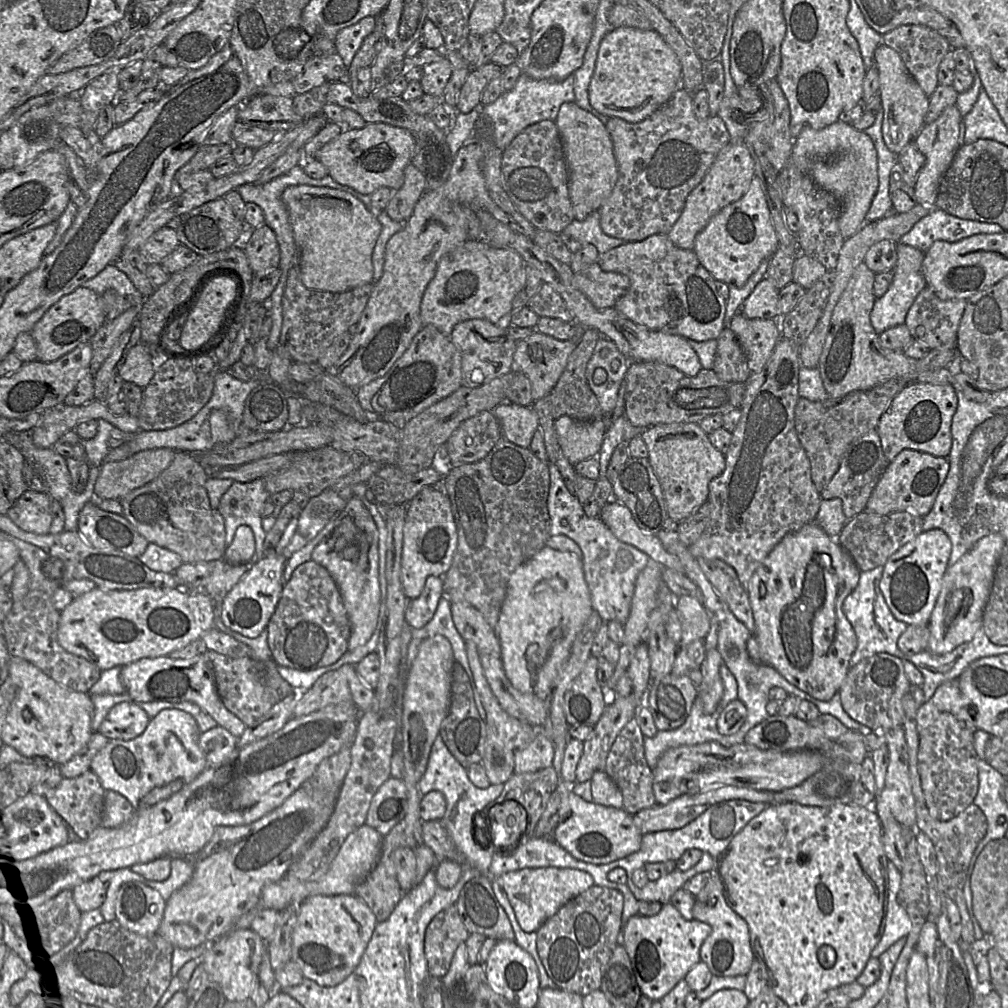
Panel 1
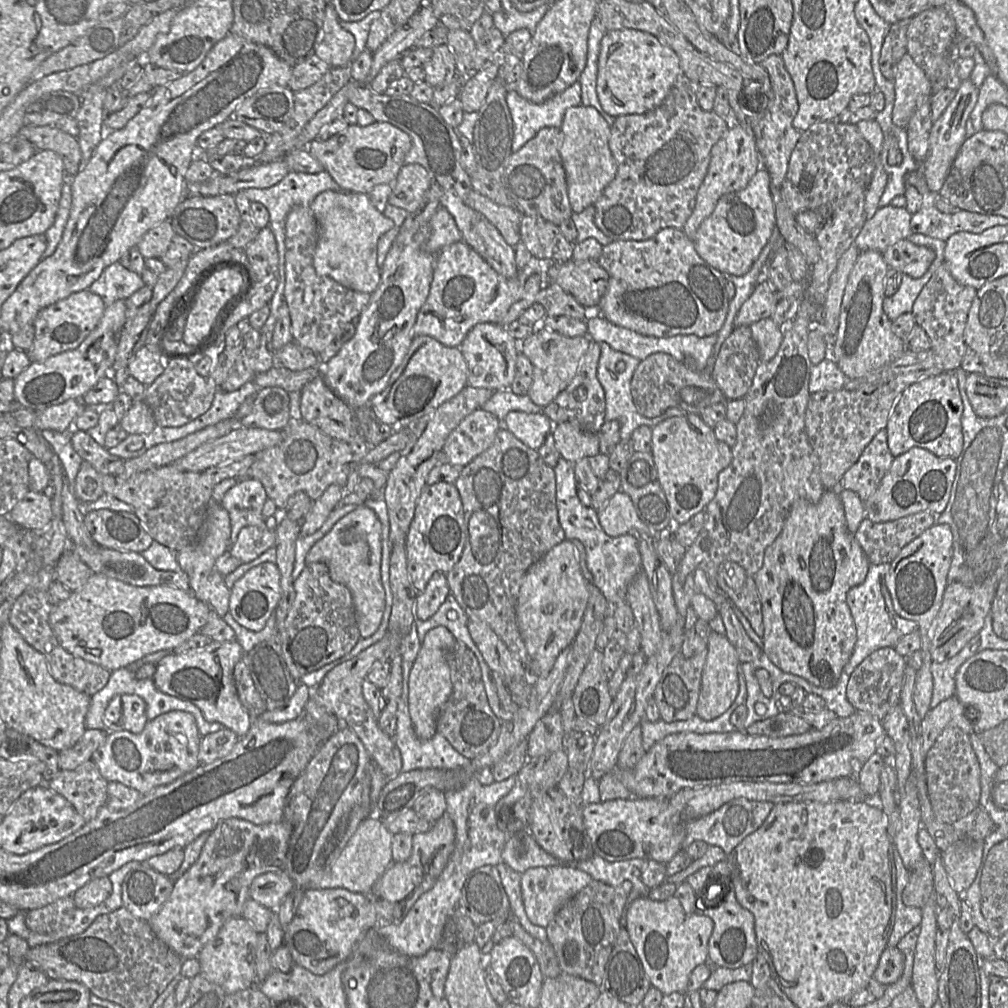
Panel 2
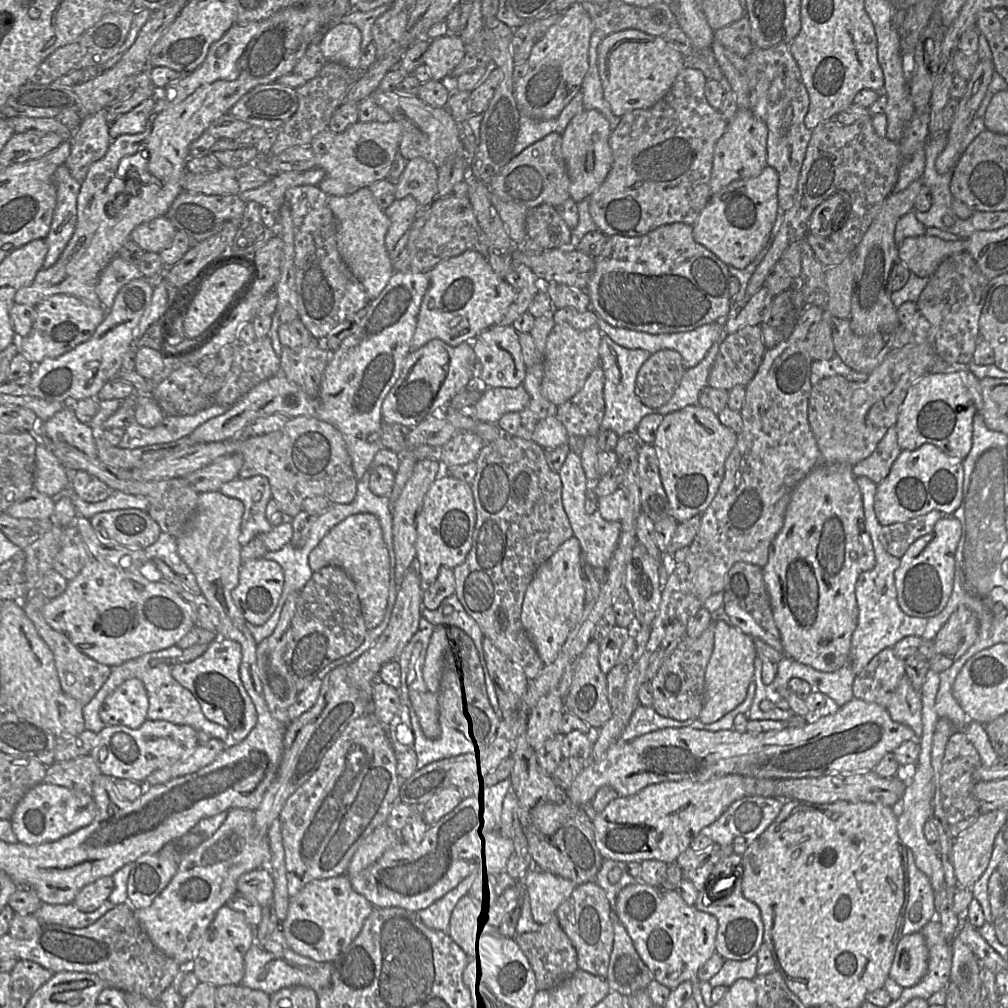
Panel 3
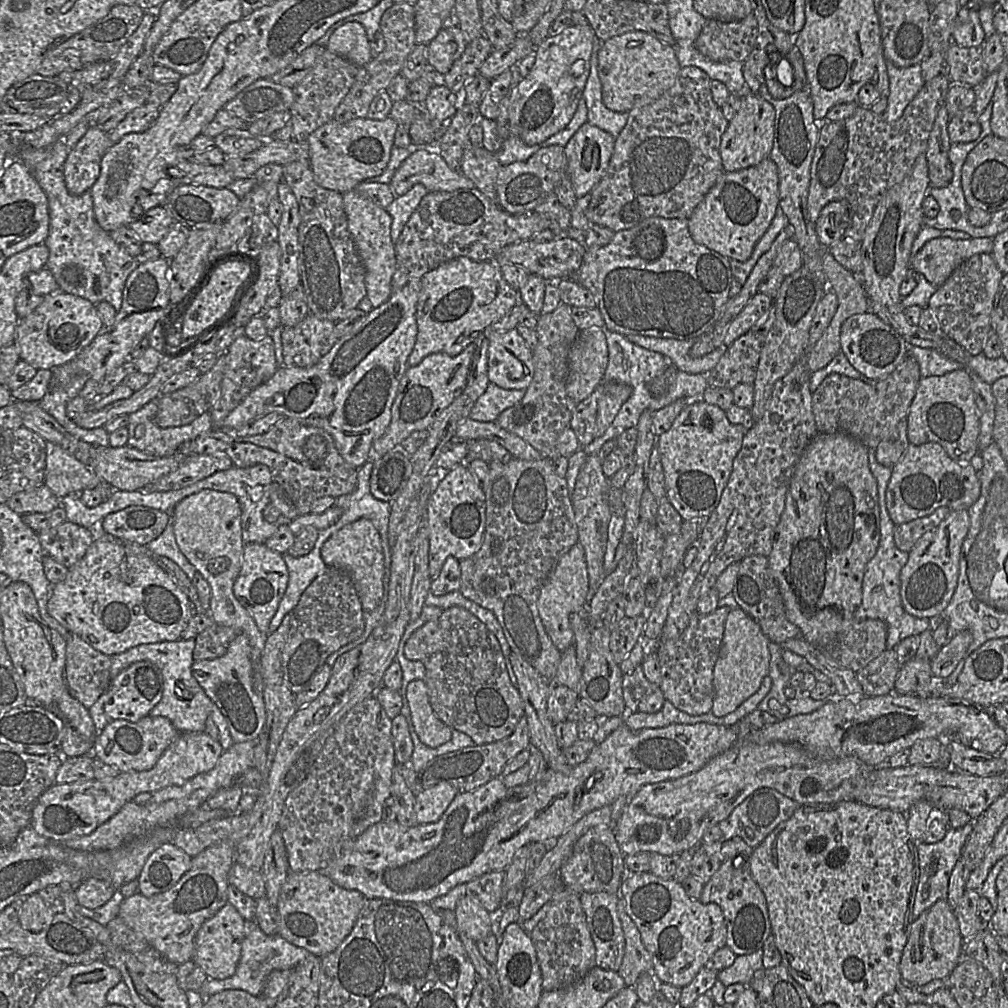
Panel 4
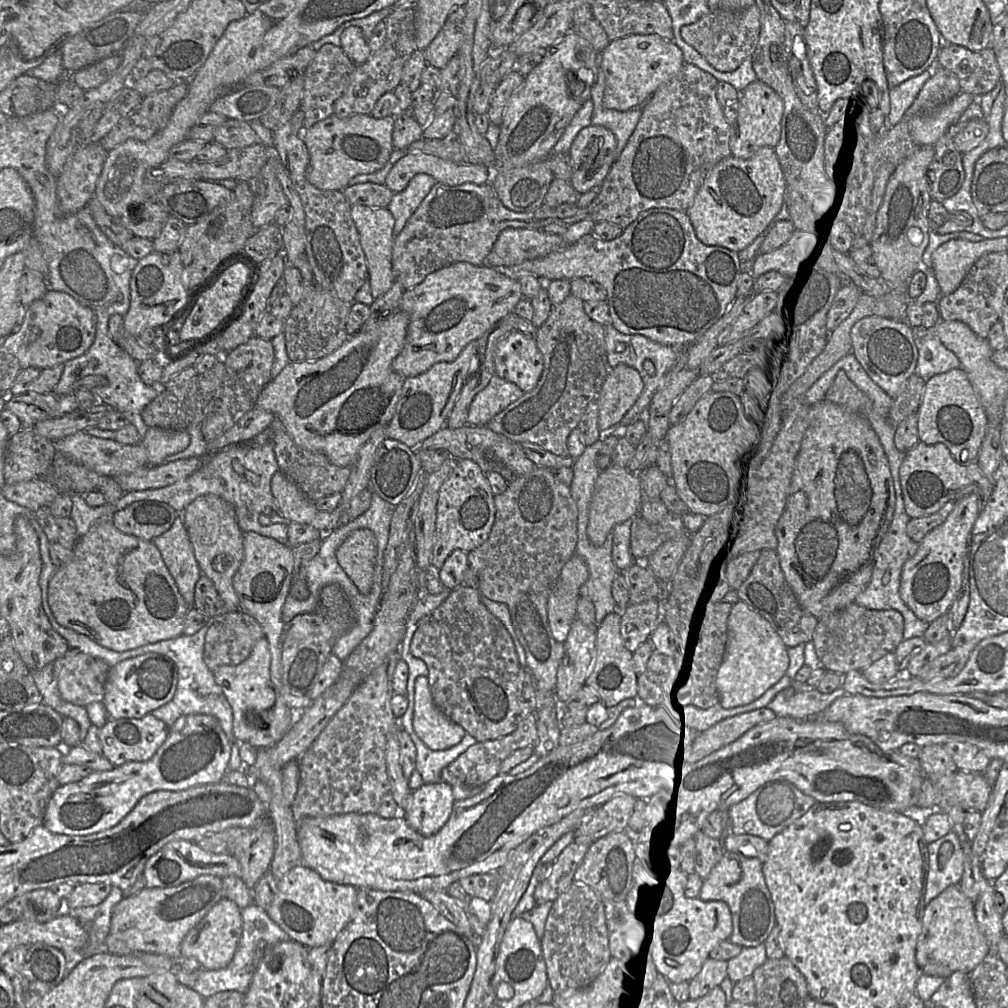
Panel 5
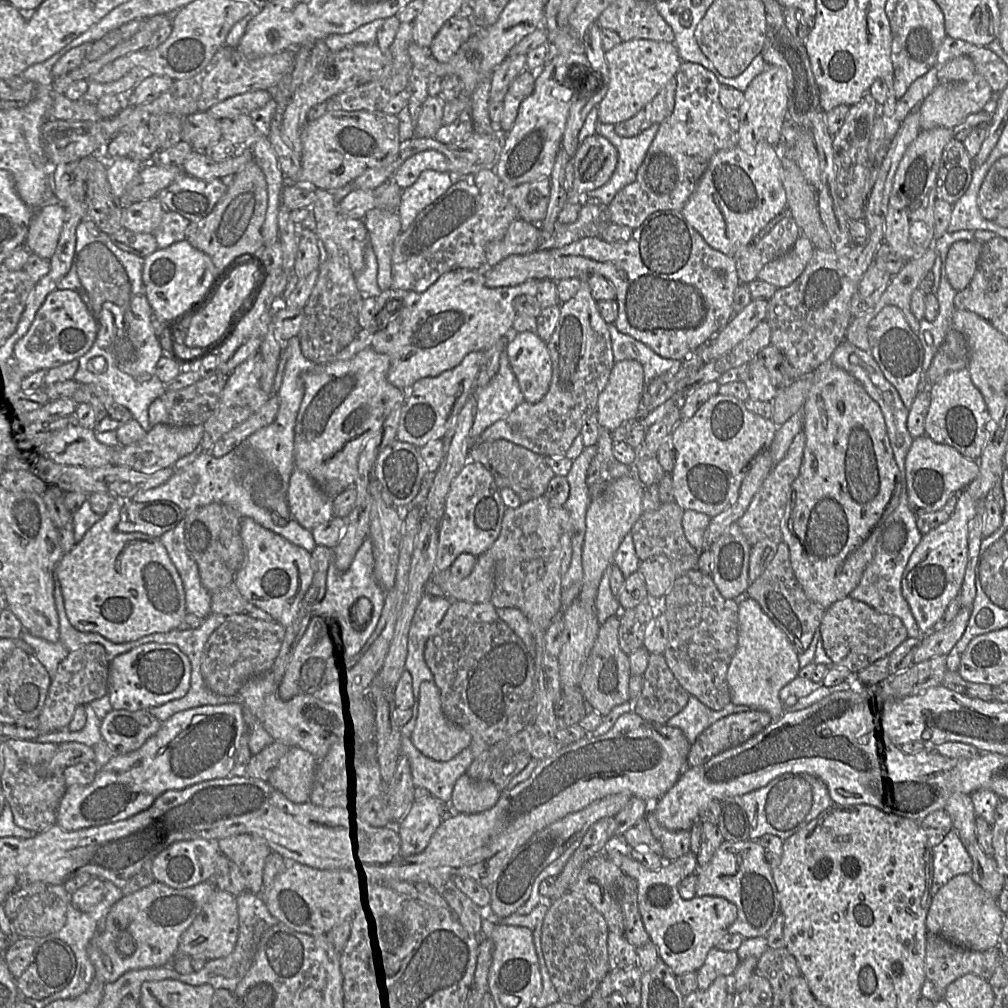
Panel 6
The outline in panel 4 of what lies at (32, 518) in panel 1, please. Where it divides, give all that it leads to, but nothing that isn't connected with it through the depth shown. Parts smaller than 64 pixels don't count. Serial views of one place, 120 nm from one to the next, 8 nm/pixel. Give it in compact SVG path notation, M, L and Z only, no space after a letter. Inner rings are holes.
M43 483L14 494L6 504L20 515L48 513L60 506L60 499Z

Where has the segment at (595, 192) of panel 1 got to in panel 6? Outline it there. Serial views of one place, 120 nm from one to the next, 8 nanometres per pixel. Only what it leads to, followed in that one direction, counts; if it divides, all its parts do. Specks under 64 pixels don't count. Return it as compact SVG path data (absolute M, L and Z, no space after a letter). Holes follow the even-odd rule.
M593 134L586 137L577 147L571 161L574 166L573 184L569 193L569 200L582 198L586 194L596 188L604 185L612 176L618 160L616 148L608 139L599 135Z

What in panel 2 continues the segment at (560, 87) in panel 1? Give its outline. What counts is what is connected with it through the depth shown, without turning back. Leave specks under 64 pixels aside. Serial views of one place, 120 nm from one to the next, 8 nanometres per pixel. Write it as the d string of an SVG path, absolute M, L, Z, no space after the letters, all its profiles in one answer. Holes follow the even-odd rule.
M576 81L564 91L551 96L542 103L530 102L523 98L516 89L511 89L506 95L506 102L514 125L512 151L515 153L540 129L559 128L565 111L581 104L581 87Z

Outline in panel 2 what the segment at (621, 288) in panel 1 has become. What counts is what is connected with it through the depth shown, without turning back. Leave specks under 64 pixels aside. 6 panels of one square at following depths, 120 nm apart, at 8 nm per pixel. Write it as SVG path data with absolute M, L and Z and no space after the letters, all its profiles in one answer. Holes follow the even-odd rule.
M597 260L554 263L545 274L545 284L557 284L586 308L598 308L609 275Z

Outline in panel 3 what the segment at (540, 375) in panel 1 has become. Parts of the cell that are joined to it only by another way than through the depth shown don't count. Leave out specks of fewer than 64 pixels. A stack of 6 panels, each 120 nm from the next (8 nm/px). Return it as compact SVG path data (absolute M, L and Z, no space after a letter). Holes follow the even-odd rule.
M568 323L556 324L551 330L544 354L542 395L560 405L574 396L584 385L592 370L600 363L600 343L603 333L597 326L588 329L575 329Z

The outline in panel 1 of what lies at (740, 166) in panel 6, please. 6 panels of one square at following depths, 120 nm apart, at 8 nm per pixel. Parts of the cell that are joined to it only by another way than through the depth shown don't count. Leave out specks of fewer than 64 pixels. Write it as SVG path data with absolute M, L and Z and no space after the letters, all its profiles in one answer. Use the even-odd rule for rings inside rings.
M754 176L747 192L736 202L722 208L696 236L693 250L715 280L743 287L761 262L772 257L778 247L761 181Z

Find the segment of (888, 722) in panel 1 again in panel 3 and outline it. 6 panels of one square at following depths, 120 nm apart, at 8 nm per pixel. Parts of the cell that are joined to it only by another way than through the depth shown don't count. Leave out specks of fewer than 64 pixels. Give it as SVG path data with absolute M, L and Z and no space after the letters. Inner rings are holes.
M887 647L855 675L853 697L886 708L904 676L904 660L898 658L892 648Z

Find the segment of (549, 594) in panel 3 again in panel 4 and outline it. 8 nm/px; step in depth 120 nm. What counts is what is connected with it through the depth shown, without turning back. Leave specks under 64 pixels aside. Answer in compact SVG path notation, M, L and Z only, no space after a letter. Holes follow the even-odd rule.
M579 543L573 545L558 561L541 589L537 608L543 627L554 646L562 653L573 645L571 617L575 612L584 612L588 592L588 571L585 554Z

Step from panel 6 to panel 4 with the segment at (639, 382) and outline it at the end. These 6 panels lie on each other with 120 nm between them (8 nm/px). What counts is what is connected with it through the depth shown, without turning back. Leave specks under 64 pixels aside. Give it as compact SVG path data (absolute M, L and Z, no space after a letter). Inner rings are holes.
M608 382L600 385L595 438L607 430L632 391L632 387L624 383Z

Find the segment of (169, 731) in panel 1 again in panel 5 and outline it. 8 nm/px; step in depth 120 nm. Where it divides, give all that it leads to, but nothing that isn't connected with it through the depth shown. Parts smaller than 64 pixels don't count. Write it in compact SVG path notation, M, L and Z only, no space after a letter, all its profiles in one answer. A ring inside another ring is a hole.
M146 714L140 719L109 719L99 731L102 755L115 767L130 761L147 761L153 757L159 747L165 742L168 737L168 730L169 727L152 714Z

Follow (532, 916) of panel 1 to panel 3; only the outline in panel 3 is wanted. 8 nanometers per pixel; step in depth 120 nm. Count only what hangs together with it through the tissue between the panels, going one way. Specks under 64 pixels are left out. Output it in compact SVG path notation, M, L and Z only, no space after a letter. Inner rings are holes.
M529 869L523 879L524 894L528 896L531 913L536 923L547 923L558 907L571 895L577 885L571 880L545 872Z

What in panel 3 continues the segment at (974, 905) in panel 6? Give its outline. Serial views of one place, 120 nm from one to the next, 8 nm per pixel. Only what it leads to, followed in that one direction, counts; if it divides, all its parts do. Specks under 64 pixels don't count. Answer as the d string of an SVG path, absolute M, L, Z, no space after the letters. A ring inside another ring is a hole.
M921 932L903 935L899 941L889 978L903 988L916 985L928 970L929 950Z

